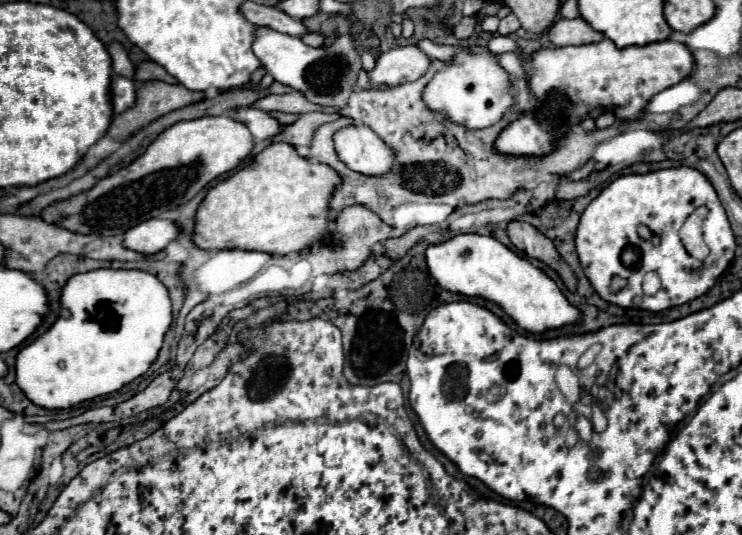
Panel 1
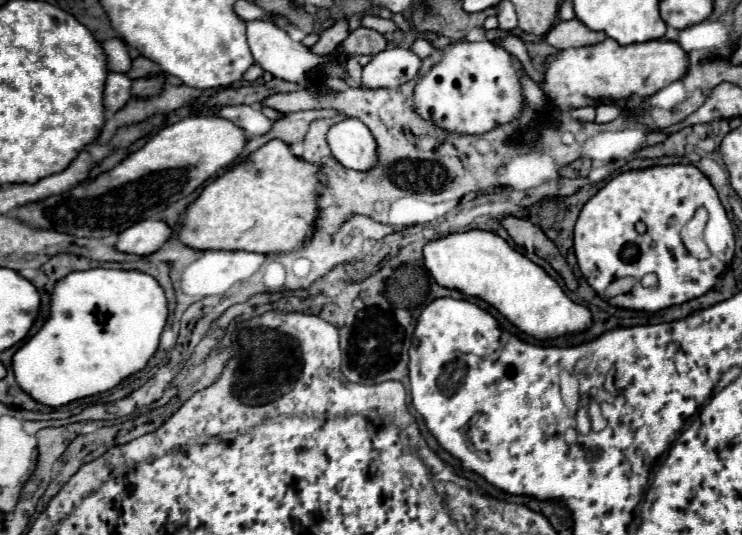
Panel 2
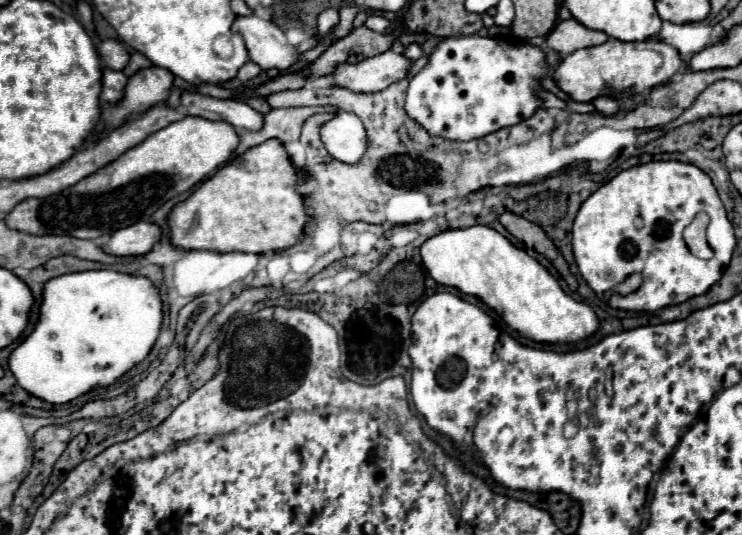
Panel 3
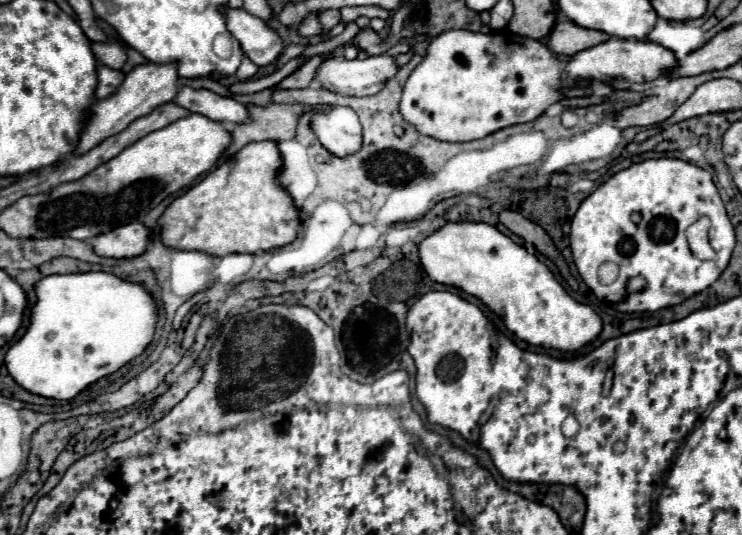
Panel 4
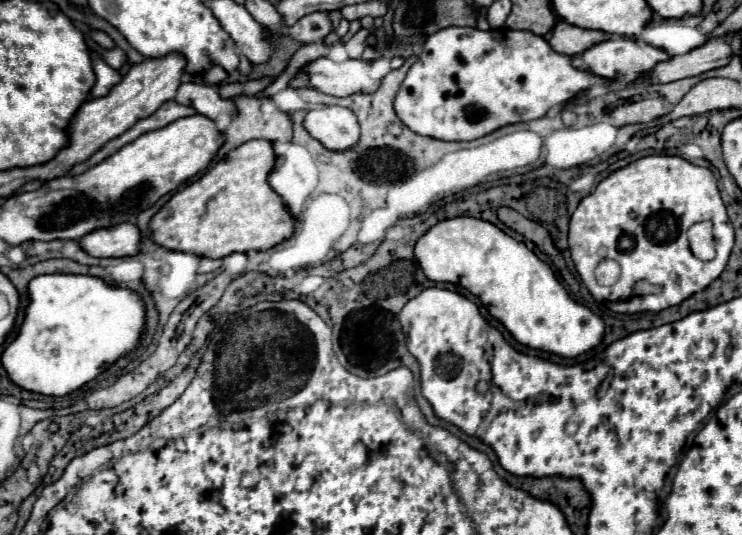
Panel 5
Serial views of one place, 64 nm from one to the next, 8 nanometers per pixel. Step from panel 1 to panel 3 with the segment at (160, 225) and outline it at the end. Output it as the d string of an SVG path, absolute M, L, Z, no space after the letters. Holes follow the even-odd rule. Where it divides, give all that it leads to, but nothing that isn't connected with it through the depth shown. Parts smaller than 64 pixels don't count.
M136 222L128 228L116 230L106 244L104 252L112 256L142 256L160 240L160 228L152 222Z

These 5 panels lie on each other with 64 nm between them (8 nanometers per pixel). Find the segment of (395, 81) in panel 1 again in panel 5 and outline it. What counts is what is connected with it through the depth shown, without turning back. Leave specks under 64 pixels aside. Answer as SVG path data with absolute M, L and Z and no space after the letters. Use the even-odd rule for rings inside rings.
M318 58L300 68L308 74L308 86L330 96L350 96L354 92L374 92L378 82L368 76L370 62L346 60L332 62L330 58Z

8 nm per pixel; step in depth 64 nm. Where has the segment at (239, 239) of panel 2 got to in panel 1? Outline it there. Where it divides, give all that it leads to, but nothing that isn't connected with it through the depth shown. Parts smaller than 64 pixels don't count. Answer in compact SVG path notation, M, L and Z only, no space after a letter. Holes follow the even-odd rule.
M274 142L252 162L212 186L196 210L192 242L204 250L258 250L272 256L300 252L330 232L328 200L340 184L338 172L306 160L290 144Z

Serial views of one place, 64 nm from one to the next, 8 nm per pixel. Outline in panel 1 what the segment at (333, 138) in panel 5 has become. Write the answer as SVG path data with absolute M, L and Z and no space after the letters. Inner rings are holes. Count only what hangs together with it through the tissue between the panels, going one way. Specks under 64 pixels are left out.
M350 124L336 130L334 148L350 170L366 176L382 176L394 164L394 150L364 124Z

